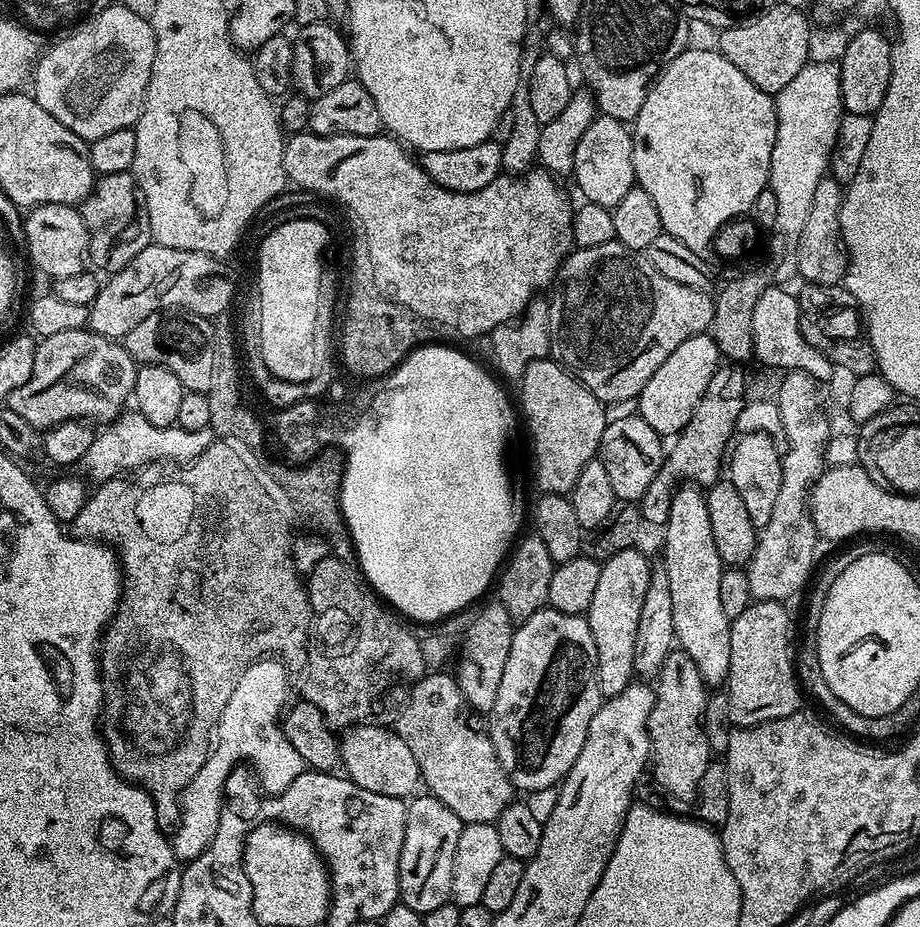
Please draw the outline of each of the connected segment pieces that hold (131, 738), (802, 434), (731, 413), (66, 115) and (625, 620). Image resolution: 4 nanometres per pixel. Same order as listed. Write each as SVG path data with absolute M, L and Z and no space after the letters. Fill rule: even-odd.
M218 438L196 460L185 466L183 463L159 462L144 464L131 474L114 477L101 483L84 503L84 509L70 522L71 535L80 540L103 542L116 549L118 557L128 565L127 595L120 608L120 616L116 616L116 624L112 624L112 633L107 638L107 652L104 652L104 676L108 676L108 740L112 740L112 756L116 756L116 764L128 772L128 776L140 776L148 788L152 788L152 796L156 796L160 811L160 823L165 830L175 827L178 820L178 807L186 786L206 766L206 758L214 747L216 724L220 720L222 710L226 710L226 702L230 702L230 694L234 694L234 686L238 678L256 660L268 657L281 661L301 659L308 643L308 629L313 627L314 617L308 601L308 590L301 573L297 572L292 557L294 528L284 528L284 520L280 520L280 512L276 512L276 504L272 504L272 496L268 496L268 488L264 488L264 480L248 468L248 452L240 448L224 448ZM208 488L216 488L216 504L220 504L220 528L212 532L212 544L204 548L204 532L192 532L192 520L188 516L196 516L196 508L204 504L204 492Z
M784 372L781 377L780 394L775 395L774 403L780 409L780 421L786 441L786 451L782 456L782 490L770 514L770 522L759 529L756 552L746 565L753 601L788 602L795 592L803 590L804 583L806 588L817 567L818 533L808 510L808 497L816 479L826 471L824 451L828 448L828 420L820 405L821 385L814 377L805 372Z
M721 367L714 374L714 378L710 378L710 386L706 386L704 396L698 402L690 422L671 441L664 457L664 465L658 470L654 482L650 482L646 494L638 501L645 525L663 526L668 521L672 494L681 482L687 482L692 486L707 486L721 479L722 461L725 459L726 449L733 439L732 432L737 431L738 418L746 407L746 401L744 401L746 388L736 384L735 374L727 367Z
M112 4L102 9L97 16L91 16L77 23L64 34L69 36L62 37L53 48L45 47L34 64L34 95L42 110L54 114L62 126L74 130L74 134L89 142L111 134L113 130L135 125L146 98L146 86L150 82L156 49L152 21L147 15L139 16L132 8Z
M639 547L627 548L601 563L598 587L586 613L598 649L598 686L604 698L622 694L634 680L634 638L638 635L638 618L654 567L653 561L648 561L640 551Z

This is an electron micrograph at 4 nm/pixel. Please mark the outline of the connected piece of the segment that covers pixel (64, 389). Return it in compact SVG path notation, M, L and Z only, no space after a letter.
M88 328L65 330L63 334L50 334L43 337L36 345L34 370L30 374L30 378L26 382L22 382L22 386L18 386L18 390L9 394L6 404L7 407L14 410L14 414L26 418L26 422L30 422L30 426L41 430L53 428L56 424L67 420L81 418L111 422L121 414L125 407L124 399L126 401L129 399L136 381L137 367L132 355L124 349L123 343L100 336Z

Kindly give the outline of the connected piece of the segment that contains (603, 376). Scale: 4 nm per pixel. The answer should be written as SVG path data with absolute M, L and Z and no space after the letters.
M615 242L569 252L551 285L551 292L548 300L551 359L581 380L605 406L635 401L642 386L650 382L650 374L654 374L686 338L705 335L714 318L714 300L711 295L707 296L705 289L682 286L682 282L658 274L647 255Z

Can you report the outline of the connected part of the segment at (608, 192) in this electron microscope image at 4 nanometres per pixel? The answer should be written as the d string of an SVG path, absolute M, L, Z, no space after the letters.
M603 114L586 126L586 134L578 138L578 150L574 150L574 166L572 176L580 187L583 199L590 204L597 204L609 210L616 208L622 198L636 184L634 174L634 142L632 129L618 118L610 118Z

